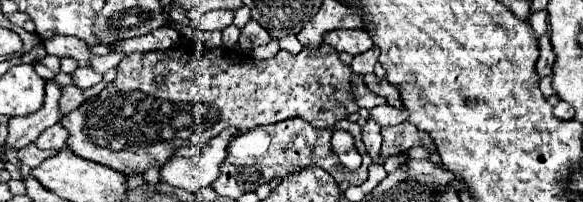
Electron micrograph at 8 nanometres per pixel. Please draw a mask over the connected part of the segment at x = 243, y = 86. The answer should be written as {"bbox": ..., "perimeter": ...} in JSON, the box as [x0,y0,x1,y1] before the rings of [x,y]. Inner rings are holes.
{"bbox":[60,44,360,176],"perimeter":[[[200,44],[190,46],[190,50],[180,46],[146,54],[128,54],[118,64],[116,80],[96,98],[86,100],[76,110],[62,116],[60,124],[70,134],[66,148],[74,154],[132,176],[136,172],[146,172],[150,166],[162,166],[180,146],[204,146],[212,136],[230,126],[236,130],[252,130],[260,124],[302,118],[314,128],[334,128],[338,120],[360,110],[350,88],[350,76],[352,68],[342,64],[338,52],[328,44],[304,48],[296,56],[288,50],[280,50],[268,60],[256,60],[226,48],[204,48]]]}

